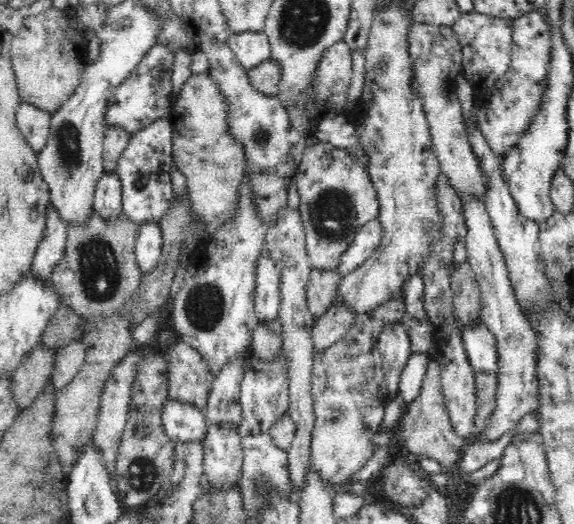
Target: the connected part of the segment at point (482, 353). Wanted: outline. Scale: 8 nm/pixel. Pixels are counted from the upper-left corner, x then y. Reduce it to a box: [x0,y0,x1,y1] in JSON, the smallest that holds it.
[460,325,497,373]

